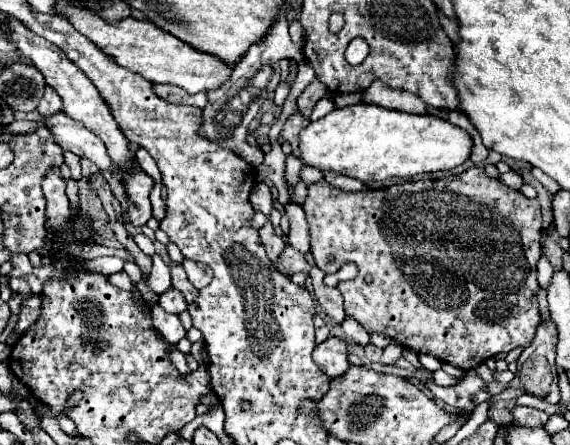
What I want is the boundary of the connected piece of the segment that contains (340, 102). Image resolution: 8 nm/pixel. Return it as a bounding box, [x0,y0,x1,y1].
[335,94,361,108]

